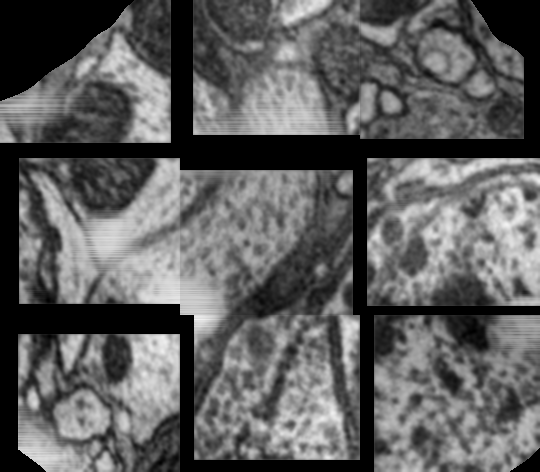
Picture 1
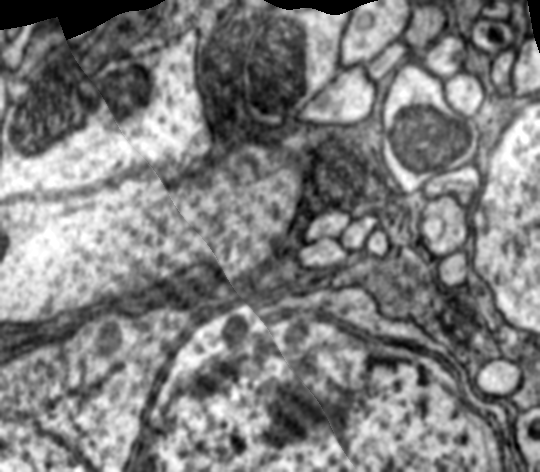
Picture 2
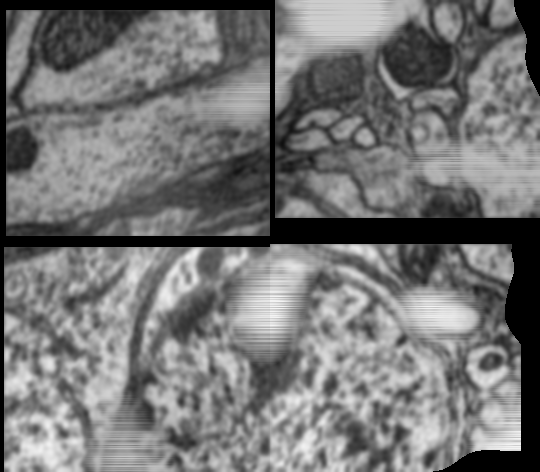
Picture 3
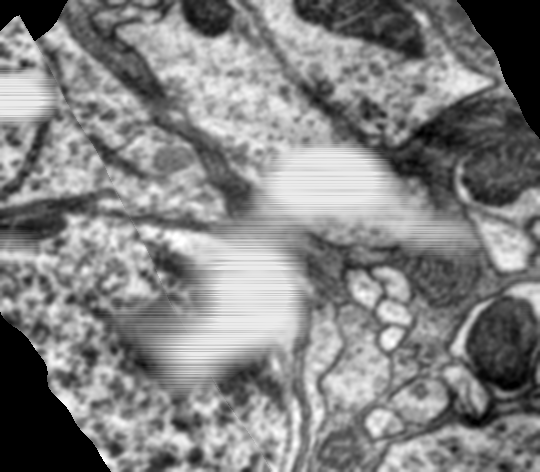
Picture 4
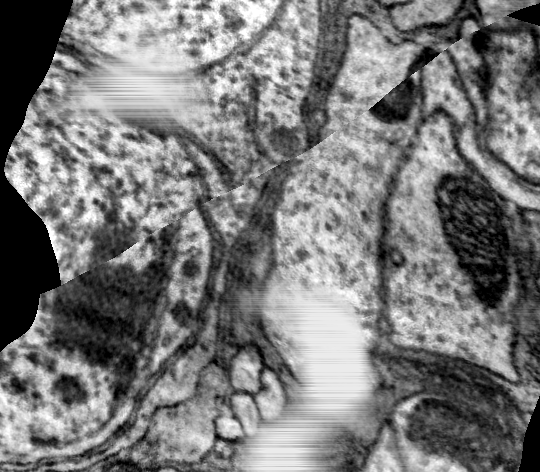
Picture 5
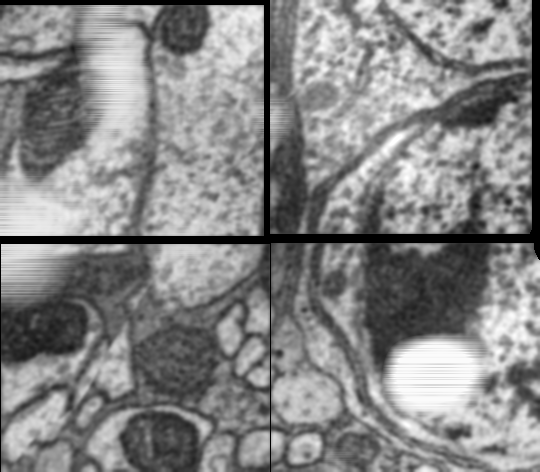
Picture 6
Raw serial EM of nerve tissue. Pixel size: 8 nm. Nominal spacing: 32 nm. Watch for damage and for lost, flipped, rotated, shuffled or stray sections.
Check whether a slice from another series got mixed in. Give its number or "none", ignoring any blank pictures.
none

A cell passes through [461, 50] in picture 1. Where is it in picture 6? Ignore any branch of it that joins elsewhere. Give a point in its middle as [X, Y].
[260, 449]

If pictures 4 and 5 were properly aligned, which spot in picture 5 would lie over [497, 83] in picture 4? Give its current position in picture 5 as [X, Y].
[519, 386]

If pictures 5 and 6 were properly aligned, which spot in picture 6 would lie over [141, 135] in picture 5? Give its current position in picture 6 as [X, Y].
[465, 133]

